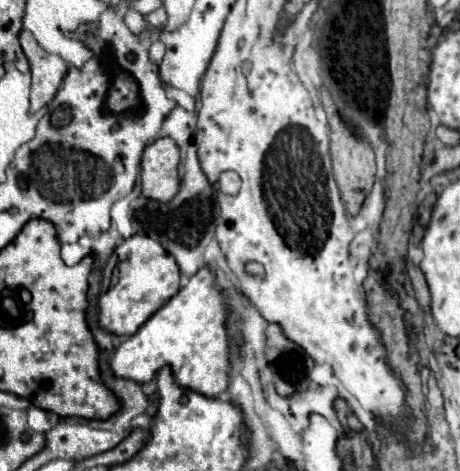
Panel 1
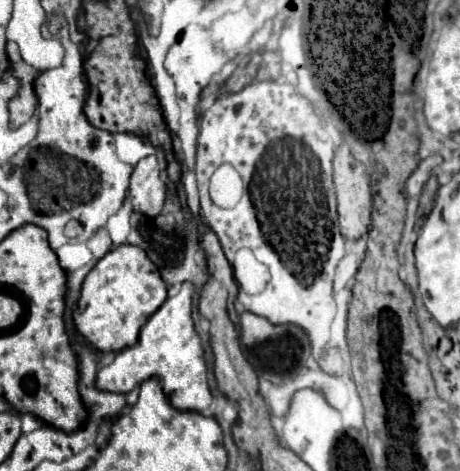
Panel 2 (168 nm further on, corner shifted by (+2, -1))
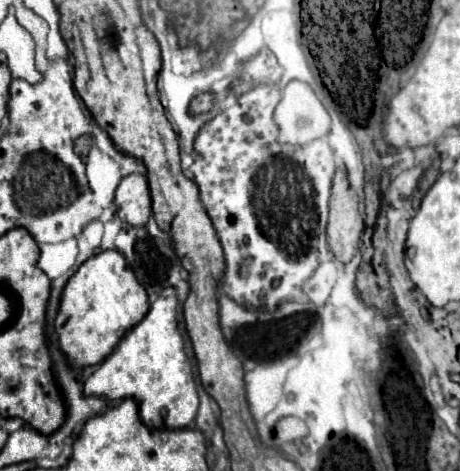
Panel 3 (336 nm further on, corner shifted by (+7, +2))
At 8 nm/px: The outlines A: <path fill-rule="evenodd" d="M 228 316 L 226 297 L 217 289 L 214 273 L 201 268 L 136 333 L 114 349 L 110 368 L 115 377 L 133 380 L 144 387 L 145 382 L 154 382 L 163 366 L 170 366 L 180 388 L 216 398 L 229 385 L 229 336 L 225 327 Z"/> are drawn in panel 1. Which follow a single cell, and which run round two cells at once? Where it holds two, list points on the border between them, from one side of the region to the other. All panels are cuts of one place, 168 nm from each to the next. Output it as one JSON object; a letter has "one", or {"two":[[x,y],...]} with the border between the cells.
{"A":"one"}

